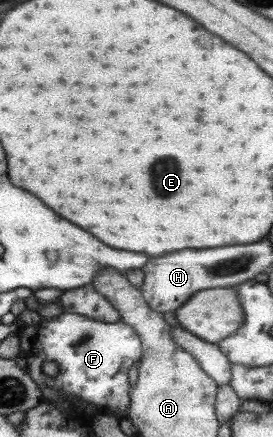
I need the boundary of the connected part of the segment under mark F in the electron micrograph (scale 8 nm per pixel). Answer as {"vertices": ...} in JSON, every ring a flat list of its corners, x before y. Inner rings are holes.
{"vertices":[[25,310,19,317,21,317,17,335,21,347,19,359,25,359,25,365,28,365,27,373,37,386,51,387,57,393,91,403,91,405,98,407,97,413,111,413,115,416,117,413,121,413,123,418,128,415,130,383,127,379,127,373,133,363,138,361,141,364,143,359,142,338,139,337,133,326,125,321,117,321,117,323,95,321,93,318,75,313,61,313,57,317,45,318,39,312],[47,361,53,361,57,364,59,374,55,377,50,377,43,371,42,366]]}

